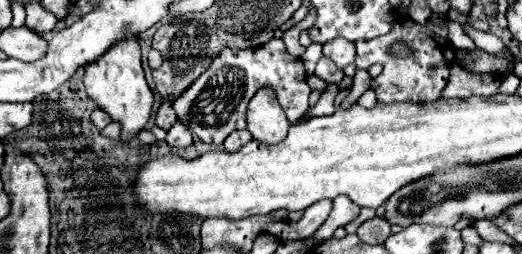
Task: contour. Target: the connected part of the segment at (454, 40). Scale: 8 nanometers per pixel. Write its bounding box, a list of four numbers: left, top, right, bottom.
[444,17,477,50]

